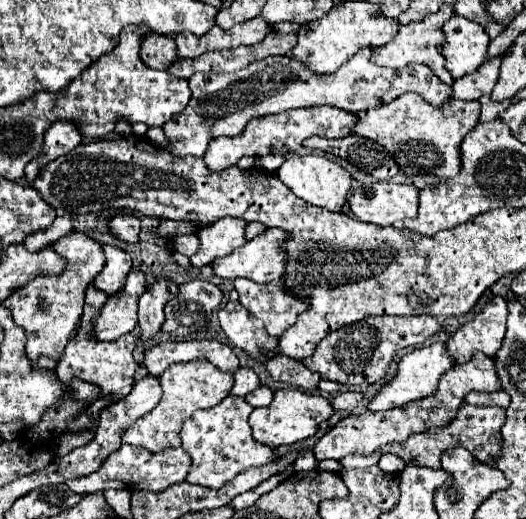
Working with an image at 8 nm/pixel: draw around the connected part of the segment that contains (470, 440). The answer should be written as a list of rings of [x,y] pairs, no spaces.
[[[464,404],[462,410],[458,412],[458,416],[444,428],[432,428],[424,434],[414,434],[402,444],[390,444],[390,446],[380,448],[372,456],[346,456],[346,458],[340,460],[340,464],[344,468],[370,468],[370,466],[378,464],[382,454],[392,452],[392,454],[398,454],[402,458],[406,456],[408,462],[414,460],[414,464],[418,464],[418,466],[428,466],[428,468],[436,470],[436,468],[440,468],[440,454],[444,450],[454,448],[454,446],[462,446],[468,452],[472,452],[474,458],[478,458],[480,462],[494,466],[494,462],[502,456],[502,446],[500,444],[502,444],[501,428],[504,420],[506,420],[506,412],[498,406],[470,406],[470,404]]]

